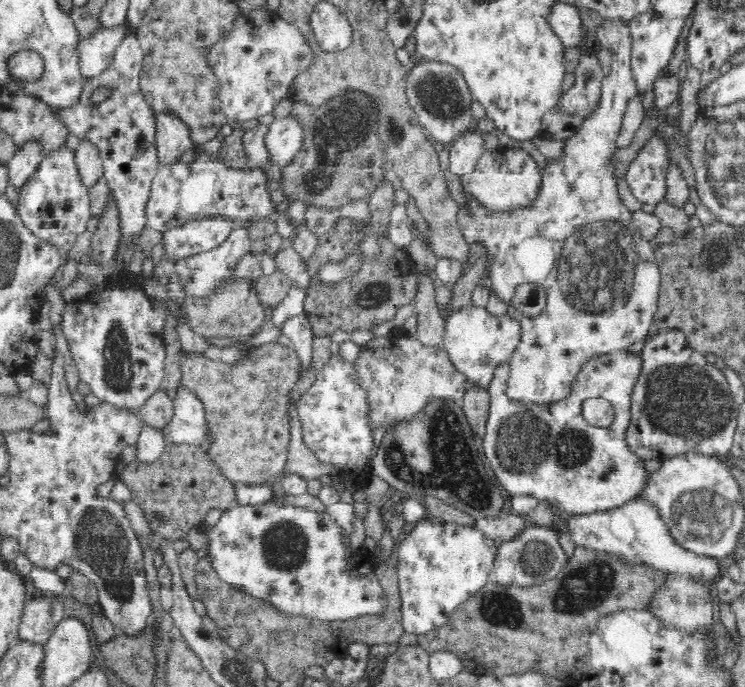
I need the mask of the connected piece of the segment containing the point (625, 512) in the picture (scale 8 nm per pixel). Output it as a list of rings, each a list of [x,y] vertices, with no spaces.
[[[633,499],[623,506],[598,514],[588,514],[588,516],[572,515],[567,525],[568,527],[565,529],[571,533],[572,540],[576,546],[605,550],[608,553],[614,553],[616,557],[620,557],[620,559],[624,559],[628,563],[642,563],[642,565],[658,569],[658,571],[662,571],[666,575],[686,575],[690,579],[710,582],[706,584],[711,584],[721,574],[718,559],[699,556],[698,554],[690,553],[682,546],[676,545],[676,542],[670,537],[666,524],[660,519],[657,509],[646,500]]]

